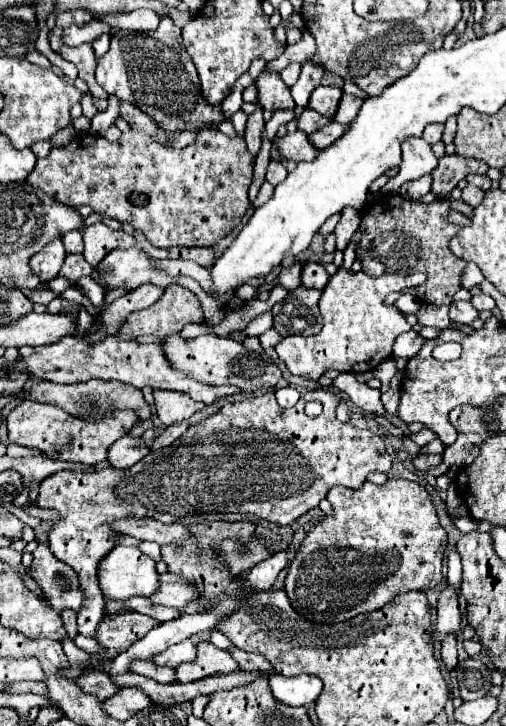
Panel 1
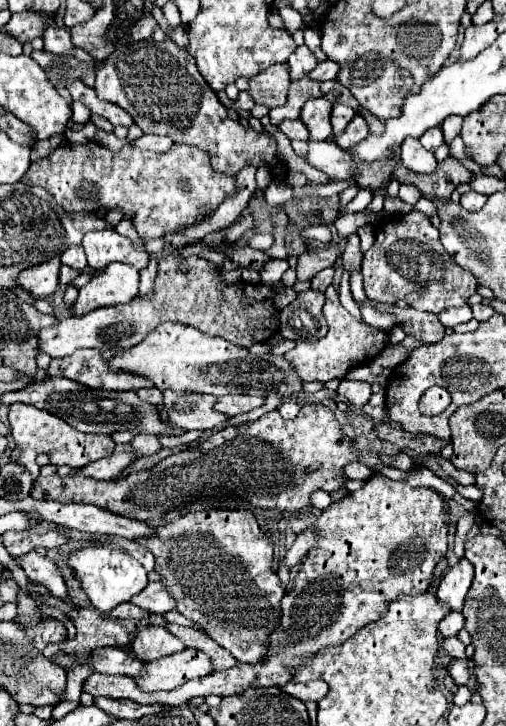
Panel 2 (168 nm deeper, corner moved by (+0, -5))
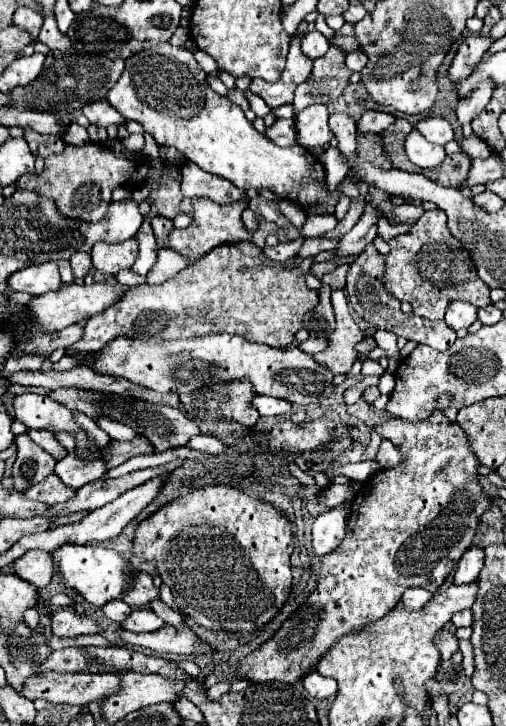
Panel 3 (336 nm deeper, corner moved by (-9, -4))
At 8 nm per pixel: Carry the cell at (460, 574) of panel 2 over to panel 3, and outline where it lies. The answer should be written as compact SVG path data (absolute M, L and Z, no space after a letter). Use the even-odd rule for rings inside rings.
M472 546L464 552L464 556L460 558L456 572L454 572L454 584L470 584L478 578L480 570L484 566L484 550Z

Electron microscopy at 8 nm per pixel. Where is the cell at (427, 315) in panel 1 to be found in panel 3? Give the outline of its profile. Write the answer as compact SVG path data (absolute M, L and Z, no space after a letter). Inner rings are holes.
M374 244L366 246L366 250L350 266L348 284L346 284L346 294L348 294L348 300L350 300L352 308L356 310L356 314L360 318L364 318L366 322L374 324L374 328L378 328L378 330L388 330L396 336L402 336L406 340L414 340L418 344L420 342L428 344L430 348L436 348L436 350L448 350L456 340L456 332L450 330L450 326L446 326L446 322L442 322L442 320L432 322L426 318L418 318L416 314L402 314L400 300L396 300L390 292L386 292L386 288L382 284L384 272L386 272L384 256L374 248Z

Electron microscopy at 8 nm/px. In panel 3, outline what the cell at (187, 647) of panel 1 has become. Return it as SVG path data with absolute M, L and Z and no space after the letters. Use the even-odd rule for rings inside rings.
M148 608L144 610L134 610L124 622L122 622L122 628L124 630L130 630L130 632L154 632L154 630L160 630L162 628L162 620Z

